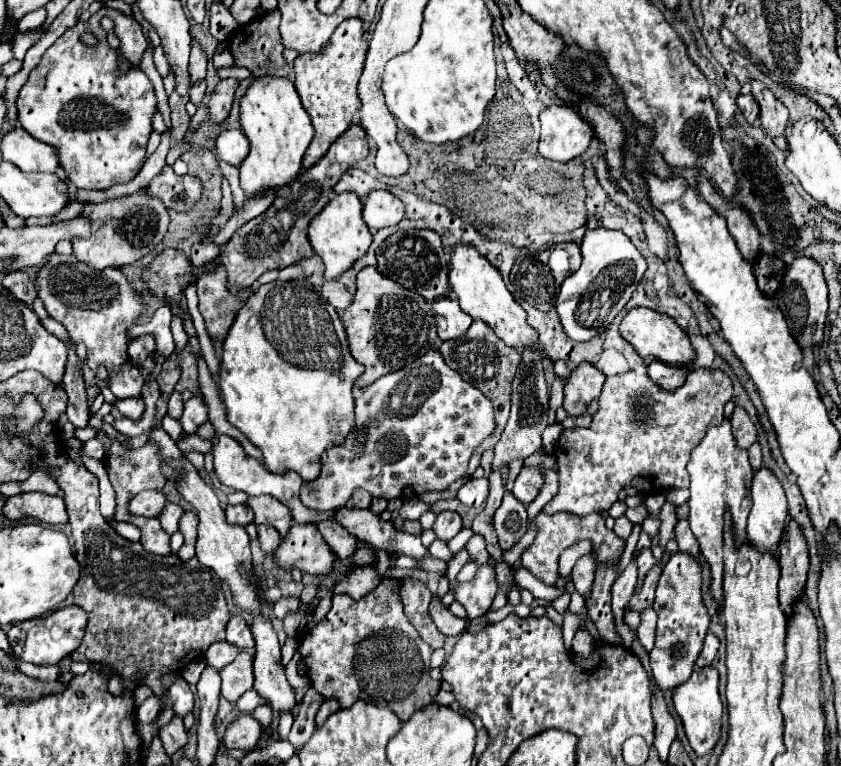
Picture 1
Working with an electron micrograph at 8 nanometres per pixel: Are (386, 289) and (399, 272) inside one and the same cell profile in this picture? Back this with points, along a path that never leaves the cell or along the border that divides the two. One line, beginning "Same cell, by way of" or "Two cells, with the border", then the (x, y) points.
Two cells, with the border (375, 267), (380, 274), (391, 278), (409, 291), (418, 292), (418, 294), (421, 294), (426, 299), (426, 302), (431, 303)

